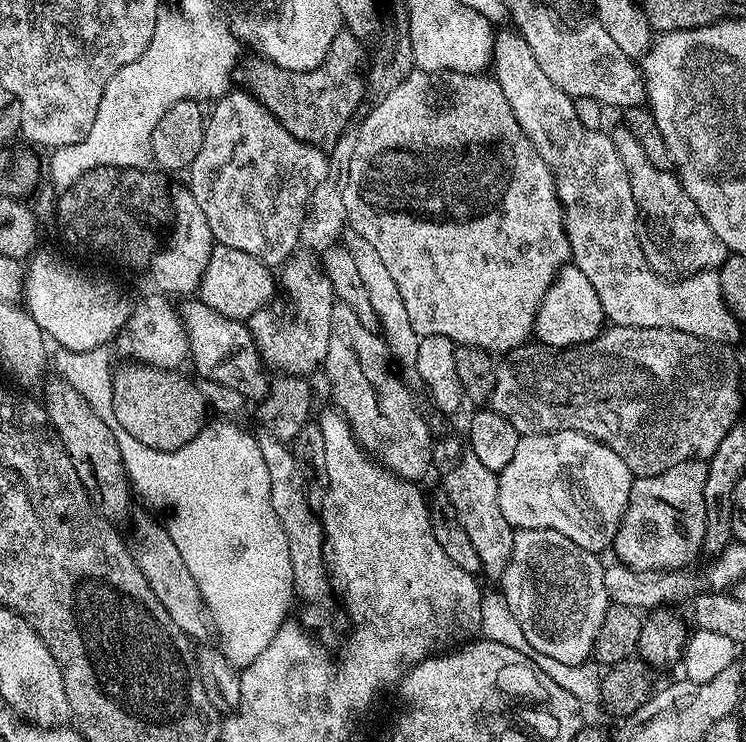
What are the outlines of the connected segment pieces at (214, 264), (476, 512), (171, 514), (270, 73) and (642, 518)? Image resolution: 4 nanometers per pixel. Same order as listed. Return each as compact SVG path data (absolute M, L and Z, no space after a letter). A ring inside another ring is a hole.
M216 244L210 254L210 262L202 274L198 299L218 314L229 316L232 320L247 321L248 316L254 315L275 294L276 288L278 292L278 284L272 272L269 265L254 259L250 254L242 254L242 250Z
M464 454L459 460L458 465L449 471L443 477L444 492L448 495L448 504L452 507L452 512L456 515L455 523L462 530L466 530L466 536L470 543L474 546L475 553L481 559L481 573L484 576L493 576L499 578L504 575L508 559L512 556L512 534L514 529L508 525L506 518L502 518L502 506L498 506L498 478L495 473L486 470L486 466L482 466L482 462L478 462L478 458L471 454Z
M232 422L216 423L220 424L205 423L204 428L193 440L186 442L186 446L173 452L148 449L138 441L124 438L120 440L120 453L122 454L124 470L128 474L131 491L135 495L137 492L150 507L165 508L168 511L168 521L166 521L168 537L172 539L172 544L178 550L178 554L182 554L182 562L186 564L190 578L194 578L194 582L204 599L204 606L210 617L211 627L214 629L215 635L216 632L220 635L218 648L235 669L243 670L248 667L250 662L254 662L254 658L258 658L258 654L262 654L262 650L266 650L266 646L270 646L270 638L274 638L274 634L278 634L280 627L289 619L288 607L291 606L292 600L294 604L292 591L294 570L290 566L290 546L286 542L286 534L282 530L282 526L278 522L278 514L274 514L274 506L270 502L270 478L266 478L266 462L262 462L262 454L257 441L251 440L242 429L235 428ZM224 532L236 532L236 540L224 540Z
M341 30L334 38L324 61L312 72L287 72L268 60L255 58L248 61L245 59L239 65L238 76L244 79L243 87L251 92L252 97L262 102L262 106L266 106L266 110L270 110L270 114L274 114L277 122L290 130L294 138L312 144L315 148L330 150L338 138L349 131L348 123L357 119L356 111L364 100L364 48L365 45L356 39L354 33Z
M687 460L686 462L682 462L678 466L674 466L670 470L666 470L662 474L658 474L657 476L642 476L636 479L633 479L632 489L630 490L630 498L628 499L628 509L624 511L624 517L622 518L622 522L618 526L618 534L616 535L616 543L614 545L614 553L616 552L615 559L619 561L621 564L625 564L627 568L632 568L635 572L675 572L677 570L684 570L689 567L688 563L691 562L692 559L695 558L696 555L701 555L702 549L704 547L704 535L706 534L706 498L704 497L704 491L706 490L706 474L708 473L708 465L703 460Z

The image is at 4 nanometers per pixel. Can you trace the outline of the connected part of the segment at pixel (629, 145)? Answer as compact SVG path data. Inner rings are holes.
M617 126L611 129L610 135L630 178L630 190L642 225L640 245L644 251L644 263L669 282L685 280L687 276L705 270L719 269L730 255L728 247L720 241L718 234L714 234L714 230L710 230L710 222L702 218L698 206L694 206L690 194L686 194L680 184L680 177L671 171L658 170L658 166L649 162L638 138L634 138L628 128Z

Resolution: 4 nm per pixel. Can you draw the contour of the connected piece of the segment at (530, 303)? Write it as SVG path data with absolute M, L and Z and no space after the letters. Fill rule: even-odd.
M413 70L394 84L369 110L368 117L359 121L360 129L354 132L354 158L348 160L348 171L344 176L347 227L370 242L378 258L382 258L390 278L394 278L394 286L402 296L410 326L417 336L441 336L456 346L474 346L493 354L511 354L533 339L538 306L543 302L546 290L550 290L557 272L572 258L572 246L564 229L564 211L556 193L552 171L538 150L534 150L522 126L518 126L518 118L514 118L514 110L510 110L510 102L506 102L506 94L502 94L502 86L498 86L495 75Z

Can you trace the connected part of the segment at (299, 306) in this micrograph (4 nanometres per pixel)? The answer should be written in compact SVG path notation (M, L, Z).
M297 251L288 257L278 280L292 299L292 324L284 324L277 332L259 333L260 360L265 369L285 376L311 377L311 372L321 371L326 354L330 350L330 314L334 297L328 275L318 256L312 252Z

